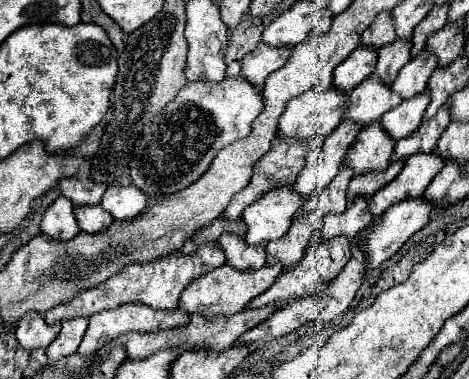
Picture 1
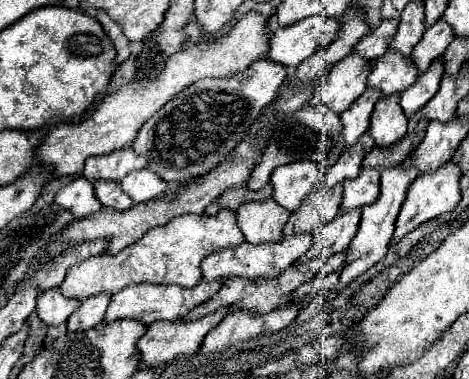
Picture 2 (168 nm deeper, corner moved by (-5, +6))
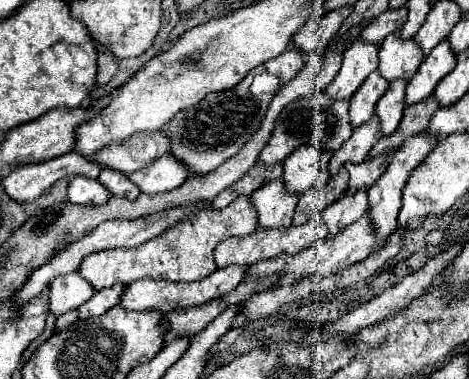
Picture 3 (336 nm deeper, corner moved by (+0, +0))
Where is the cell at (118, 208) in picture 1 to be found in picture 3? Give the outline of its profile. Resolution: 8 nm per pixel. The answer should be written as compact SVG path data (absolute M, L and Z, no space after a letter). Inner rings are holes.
M163 155L155 163L147 165L145 169L139 169L133 175L129 175L129 179L145 195L171 191L173 187L179 187L179 183L183 183L183 179L187 177L189 177L189 171L183 167L183 163L179 163L171 155Z

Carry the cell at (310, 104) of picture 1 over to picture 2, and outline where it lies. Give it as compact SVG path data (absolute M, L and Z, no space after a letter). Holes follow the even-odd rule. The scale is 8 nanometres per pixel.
M350 53L348 57L338 61L326 81L316 87L310 105L328 103L328 107L336 113L346 111L364 93L372 65L374 61L364 61L360 53Z

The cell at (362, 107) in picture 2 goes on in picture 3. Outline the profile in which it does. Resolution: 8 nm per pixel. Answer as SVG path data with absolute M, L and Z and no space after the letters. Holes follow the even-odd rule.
M377 71L363 81L363 87L359 87L359 91L355 91L355 95L349 99L349 119L353 129L361 127L375 115L375 103L381 99L387 87L389 83Z

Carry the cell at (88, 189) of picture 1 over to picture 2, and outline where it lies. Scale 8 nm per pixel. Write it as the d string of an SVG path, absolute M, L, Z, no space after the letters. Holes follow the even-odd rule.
M124 147L104 157L86 159L82 175L88 181L122 181L130 171L142 169L144 165L148 165L148 157L138 155L132 147Z

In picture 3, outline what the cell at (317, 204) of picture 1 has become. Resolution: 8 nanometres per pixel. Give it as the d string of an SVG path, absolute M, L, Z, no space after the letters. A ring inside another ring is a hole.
M369 119L363 127L357 127L351 139L337 151L329 161L329 175L337 175L345 163L361 163L367 157L367 151L379 141L379 119Z

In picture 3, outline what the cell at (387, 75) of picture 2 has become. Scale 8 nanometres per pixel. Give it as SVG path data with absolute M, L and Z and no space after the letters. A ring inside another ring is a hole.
M389 35L385 43L379 47L379 73L389 83L403 79L411 81L417 73L419 65L423 61L423 55L419 55L419 47L415 47L415 41L409 39L403 43L397 35Z

